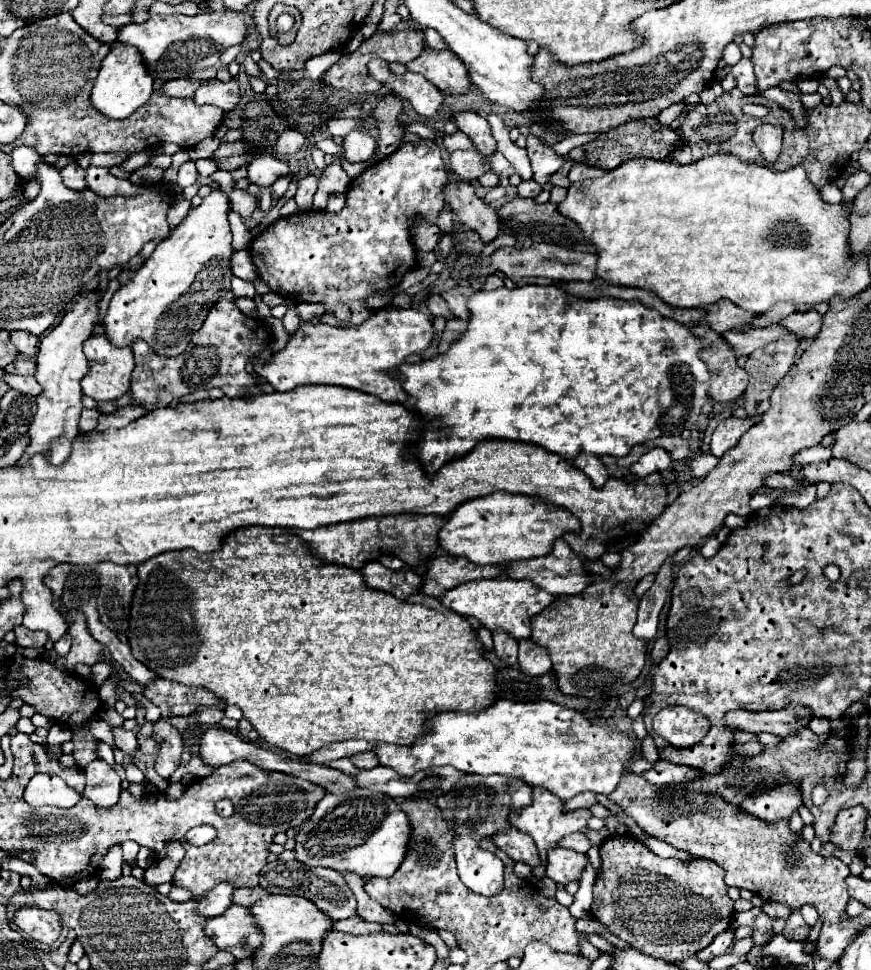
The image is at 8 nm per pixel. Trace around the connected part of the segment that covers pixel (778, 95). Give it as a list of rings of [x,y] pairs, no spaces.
[[[770,87],[770,89],[758,89],[760,97],[768,99],[768,101],[774,101],[778,103],[784,111],[788,111],[792,115],[792,121],[796,123],[796,127],[806,127],[806,111],[802,107],[802,101],[800,101],[800,95],[798,93],[792,93],[792,91],[784,91],[780,87]]]

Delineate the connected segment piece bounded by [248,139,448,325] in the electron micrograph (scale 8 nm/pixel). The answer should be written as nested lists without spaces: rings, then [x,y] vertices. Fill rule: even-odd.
[[[422,139],[420,145],[402,145],[392,155],[384,157],[382,161],[370,165],[364,173],[360,173],[346,193],[346,205],[340,213],[328,211],[304,211],[294,213],[288,217],[280,217],[270,227],[266,227],[252,243],[250,243],[250,257],[256,265],[258,277],[268,283],[268,287],[288,299],[294,301],[308,301],[320,303],[326,307],[326,313],[320,317],[322,323],[328,325],[360,325],[364,319],[372,317],[376,311],[366,305],[366,299],[378,291],[396,289],[402,283],[402,277],[418,267],[416,247],[412,243],[410,227],[416,221],[436,223],[442,209],[442,187],[448,181],[446,165],[442,161],[440,149],[434,141]],[[336,303],[346,303],[352,309],[352,319],[340,323],[332,311]]]

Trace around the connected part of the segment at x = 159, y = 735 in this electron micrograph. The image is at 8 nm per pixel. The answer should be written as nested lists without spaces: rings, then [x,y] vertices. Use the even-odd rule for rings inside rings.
[[[160,719],[154,725],[154,739],[166,739],[164,743],[160,743],[160,753],[158,753],[154,769],[160,777],[168,779],[180,765],[180,753],[184,749],[180,733],[178,733],[178,729],[170,727],[166,721]]]

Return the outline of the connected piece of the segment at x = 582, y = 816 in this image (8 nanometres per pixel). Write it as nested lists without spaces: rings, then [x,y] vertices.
[[[534,787],[534,801],[532,801],[528,807],[524,807],[524,811],[520,811],[520,815],[512,815],[512,825],[514,825],[518,831],[530,835],[530,837],[534,839],[536,847],[538,847],[542,865],[533,869],[533,875],[536,878],[542,879],[546,876],[546,859],[548,851],[554,849],[554,847],[558,847],[560,839],[564,839],[566,835],[576,833],[576,831],[584,831],[590,817],[592,817],[590,809],[566,811],[566,809],[564,809],[564,801],[558,799],[556,795],[552,795],[552,791],[544,791],[542,787]]]

